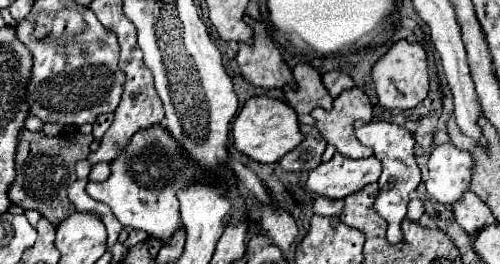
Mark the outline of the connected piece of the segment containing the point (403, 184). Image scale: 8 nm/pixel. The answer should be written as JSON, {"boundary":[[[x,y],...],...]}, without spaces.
{"boundary":[[[369,121],[369,123],[359,125],[359,127],[355,125],[355,133],[357,133],[357,139],[363,145],[369,145],[375,151],[375,157],[383,163],[383,173],[381,173],[381,179],[379,179],[379,195],[377,195],[377,201],[375,201],[375,211],[389,223],[389,227],[387,227],[389,243],[399,243],[403,239],[401,221],[405,219],[407,203],[411,199],[411,193],[421,183],[421,173],[419,173],[419,167],[415,163],[415,153],[413,153],[415,139],[405,127],[385,123],[385,121]]]}

